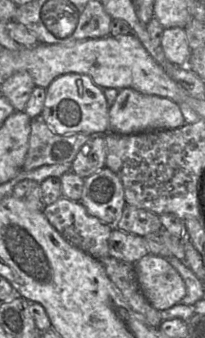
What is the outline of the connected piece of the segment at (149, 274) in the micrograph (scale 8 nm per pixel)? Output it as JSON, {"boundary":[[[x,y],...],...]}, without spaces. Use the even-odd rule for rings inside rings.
{"boundary":[[[147,254],[135,264],[141,292],[158,311],[169,309],[185,297],[186,285],[167,259]]]}

